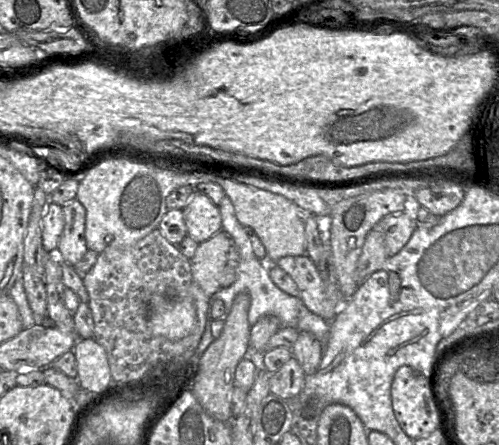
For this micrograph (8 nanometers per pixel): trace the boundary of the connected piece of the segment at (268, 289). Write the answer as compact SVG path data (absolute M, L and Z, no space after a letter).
M225 196L218 207L222 218L222 230L228 233L236 243L239 250L240 262L236 271L234 283L227 288L221 288L213 294L210 297L210 307L213 301L220 299L224 302L225 310L228 314L231 311L236 295L239 293L248 293L251 298L248 311L248 321L251 327L263 316L275 316L280 320L282 327L296 328L301 305L304 305L303 302L300 298L293 297L279 289L271 280L268 268L271 264L276 263L269 263L268 258L266 262L261 262L255 256L249 238L244 230L244 226L236 218L235 209L230 198Z

